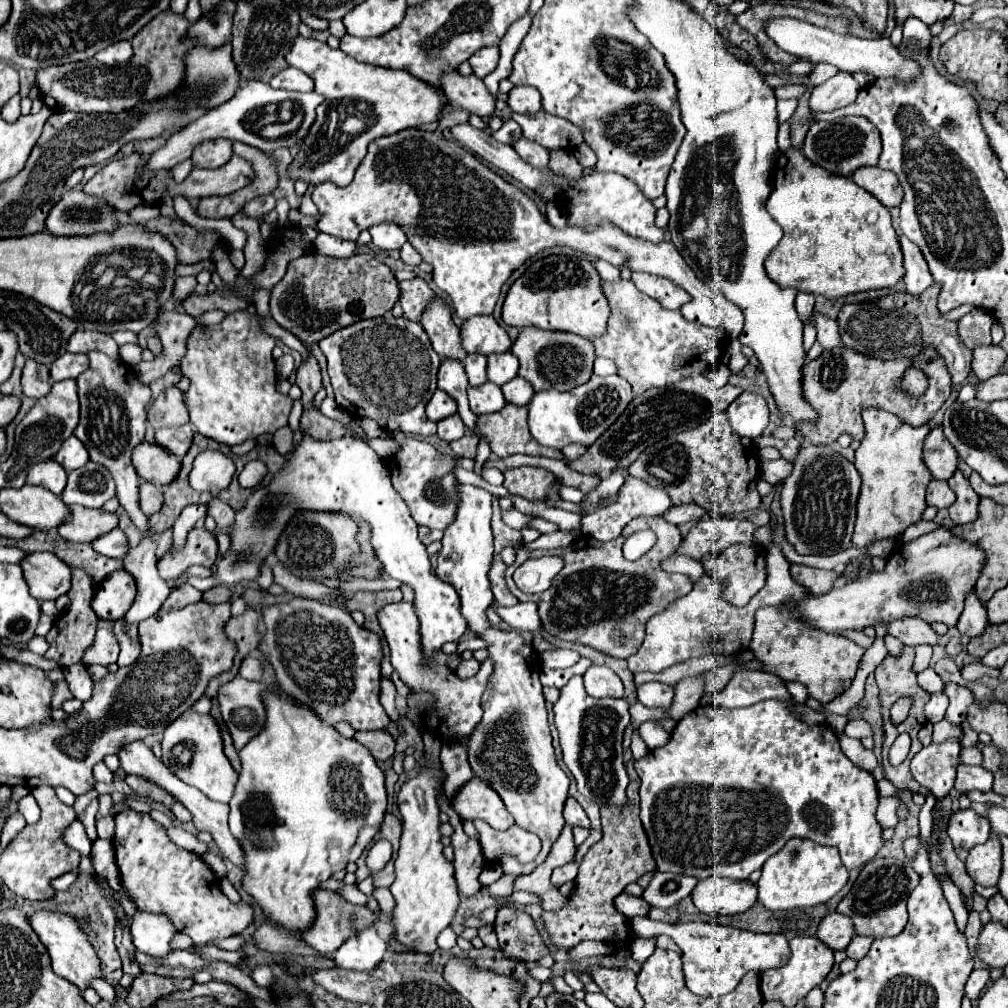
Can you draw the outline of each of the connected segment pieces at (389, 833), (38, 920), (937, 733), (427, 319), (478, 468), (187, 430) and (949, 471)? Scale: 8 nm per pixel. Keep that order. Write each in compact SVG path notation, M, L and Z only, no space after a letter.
M386 814L384 824L382 824L382 828L380 828L380 836L382 836L382 838L386 838L386 840L394 846L394 854L392 854L392 858L394 858L394 856L396 856L396 850L398 850L398 846L400 846L402 822L400 822L394 814Z
M36 910L32 916L28 916L28 922L30 922L32 930L38 934L40 942L46 946L46 950L48 950L48 954L52 958L52 968L54 968L54 972L58 976L70 980L80 990L86 990L88 982L92 978L102 976L102 968L100 968L100 960L96 956L96 950L86 940L84 932L78 928L78 924L72 918L72 914L50 912L50 910Z
M946 718L934 724L934 736L932 742L944 742L944 740L956 740L960 742L962 738L962 724L952 724Z
M436 300L428 306L422 316L422 326L432 342L432 348L438 352L440 358L452 358L462 362L466 352L460 344L460 330L450 318L450 308L444 300Z
M483 438L479 440L477 456L475 458L474 472L481 474L484 462L491 456L488 442Z
M190 422L182 424L180 428L160 428L156 430L156 444L176 454L178 458L184 458L184 454L192 446L192 436L194 436L194 430Z
M940 426L932 428L932 432L926 436L924 448L922 448L922 458L934 480L946 482L952 478L954 470L958 468L958 454L956 454L954 446L942 434Z

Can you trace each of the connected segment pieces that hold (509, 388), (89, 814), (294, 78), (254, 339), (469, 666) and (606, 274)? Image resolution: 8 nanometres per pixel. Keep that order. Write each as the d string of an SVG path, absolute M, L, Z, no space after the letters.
M520 376L512 378L510 382L506 382L506 384L502 386L502 392L504 392L506 402L516 404L516 406L526 406L526 404L532 400L532 396L534 396L532 384L528 384L528 382L526 382L524 378L520 378Z
M94 798L82 814L78 814L78 820L84 824L84 828L88 832L88 838L92 842L98 838L98 834L96 834L96 812L98 812L98 798Z
M286 68L280 74L276 74L270 82L272 88L282 88L282 90L294 90L294 92L312 92L314 90L314 80L300 72L298 68Z
M240 310L228 314L220 324L192 328L186 344L186 356L182 356L180 366L186 378L190 378L190 388L186 392L186 404L190 410L190 422L196 430L222 442L226 446L242 444L248 438L258 438L262 434L274 434L278 428L288 424L288 416L292 410L292 398L284 396L276 390L276 366L272 358L274 338L262 330L262 318L258 314L250 314L248 310Z
M464 658L464 660L460 660L460 664L458 664L458 668L456 668L456 674L458 674L460 678L470 678L470 676L474 676L478 670L480 670L480 662L478 662L478 660L474 660L474 658Z
M598 260L598 262L594 262L596 264L596 268L598 268L598 272L600 272L600 276L606 280L620 280L620 270L618 268L614 268L614 266L610 266L610 264L606 264L606 262L602 262L602 260Z

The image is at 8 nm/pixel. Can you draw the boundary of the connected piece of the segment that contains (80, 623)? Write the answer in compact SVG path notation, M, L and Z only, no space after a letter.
M72 570L72 588L68 592L72 604L68 608L68 612L64 612L56 622L54 628L50 630L50 634L46 636L50 642L48 652L44 654L46 658L52 658L56 662L60 662L62 666L70 666L70 664L78 664L82 658L82 652L92 644L94 634L96 634L96 624L98 624L98 616L94 614L94 610L90 608L92 596L94 596L94 586L92 586L92 578L84 572L84 570Z

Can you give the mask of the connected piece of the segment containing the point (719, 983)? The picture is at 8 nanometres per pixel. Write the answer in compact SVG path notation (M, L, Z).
M648 916L634 918L632 930L636 938L650 938L654 934L670 936L682 950L686 986L698 996L724 996L732 992L744 974L764 972L770 968L780 968L788 962L790 948L786 936L780 934L756 934L748 930L738 930L732 926L706 924L706 922L688 922L688 924L664 924L654 922Z

